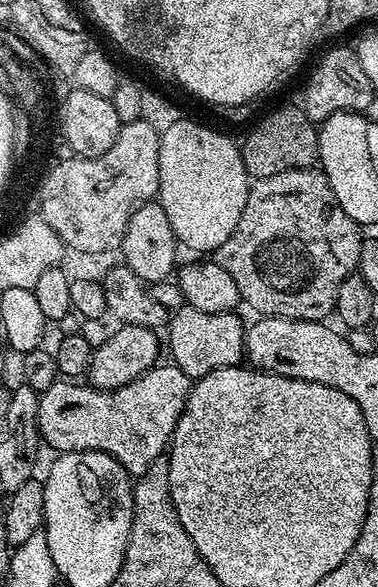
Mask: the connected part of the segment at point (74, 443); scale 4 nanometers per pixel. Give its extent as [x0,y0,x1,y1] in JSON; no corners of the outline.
[38,362,193,478]

